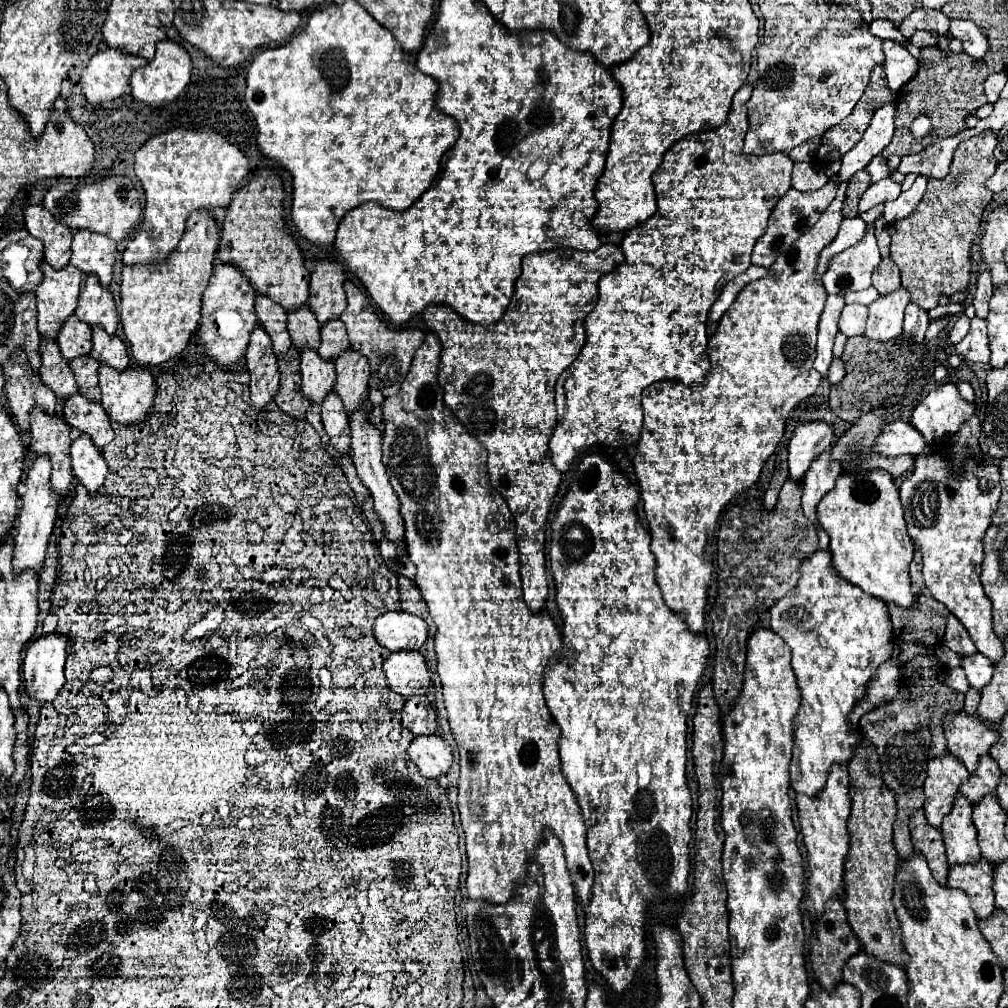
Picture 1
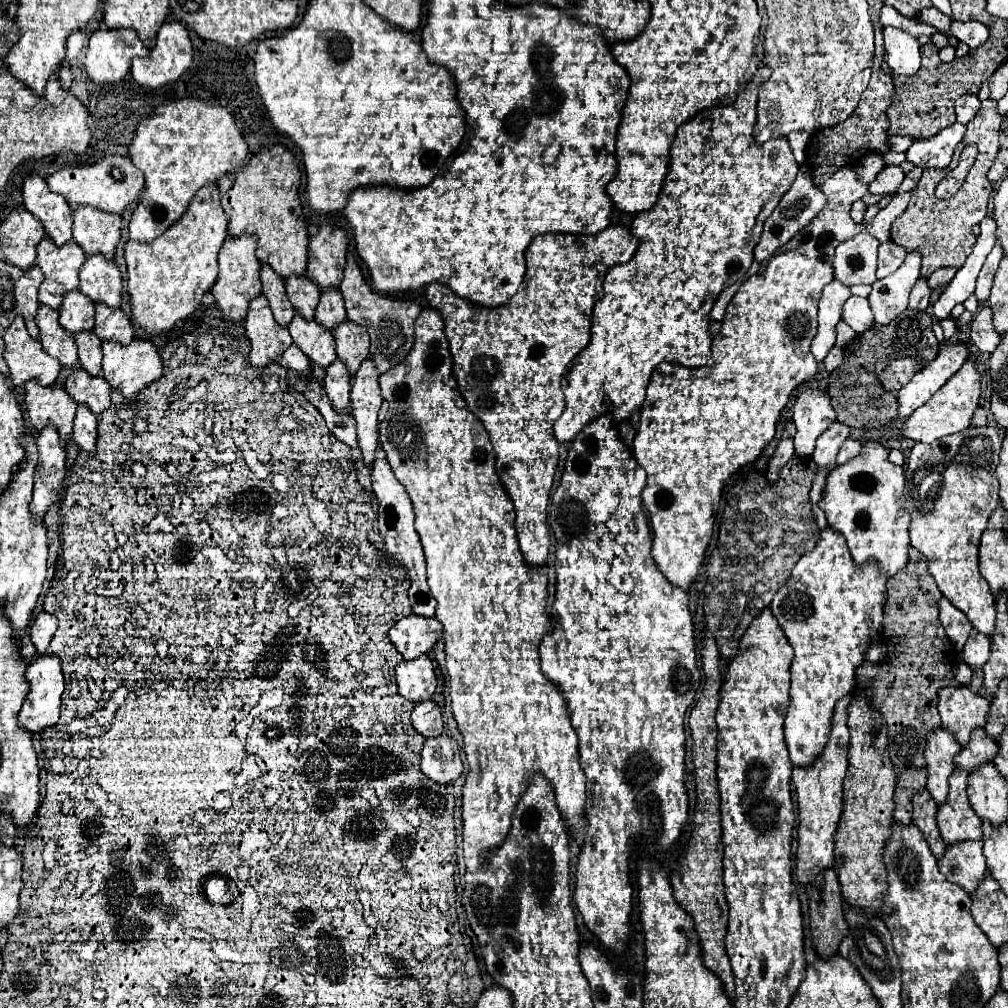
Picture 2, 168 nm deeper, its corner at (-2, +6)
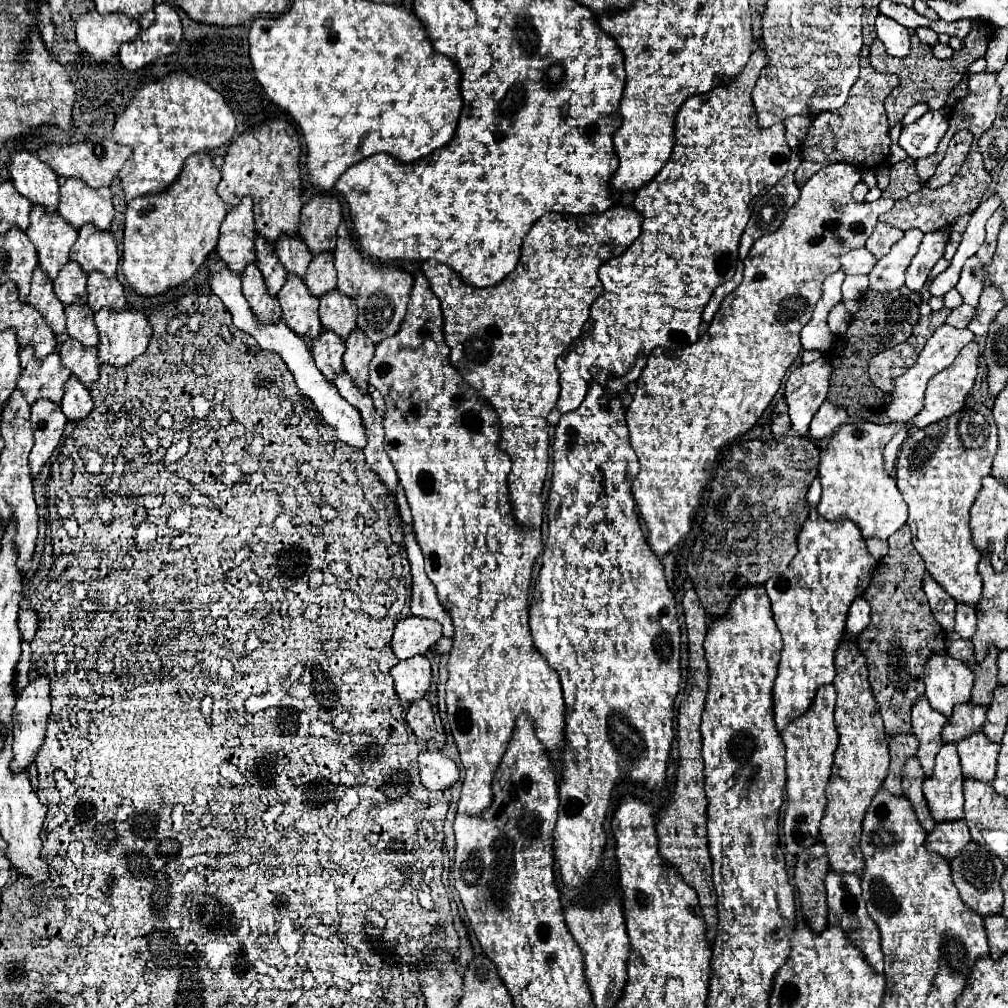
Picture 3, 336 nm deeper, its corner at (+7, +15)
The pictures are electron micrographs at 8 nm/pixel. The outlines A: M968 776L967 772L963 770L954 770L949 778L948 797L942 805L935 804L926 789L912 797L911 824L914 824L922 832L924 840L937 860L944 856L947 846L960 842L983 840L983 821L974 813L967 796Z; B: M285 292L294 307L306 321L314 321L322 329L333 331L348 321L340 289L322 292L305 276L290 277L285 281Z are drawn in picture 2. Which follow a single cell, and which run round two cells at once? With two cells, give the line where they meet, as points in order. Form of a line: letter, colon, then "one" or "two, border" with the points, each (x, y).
A: two, border (938, 805), (935, 813), (936, 825), (939, 829), (939, 834), (947, 845)
B: two, border (322, 292), (314, 310), (314, 318)

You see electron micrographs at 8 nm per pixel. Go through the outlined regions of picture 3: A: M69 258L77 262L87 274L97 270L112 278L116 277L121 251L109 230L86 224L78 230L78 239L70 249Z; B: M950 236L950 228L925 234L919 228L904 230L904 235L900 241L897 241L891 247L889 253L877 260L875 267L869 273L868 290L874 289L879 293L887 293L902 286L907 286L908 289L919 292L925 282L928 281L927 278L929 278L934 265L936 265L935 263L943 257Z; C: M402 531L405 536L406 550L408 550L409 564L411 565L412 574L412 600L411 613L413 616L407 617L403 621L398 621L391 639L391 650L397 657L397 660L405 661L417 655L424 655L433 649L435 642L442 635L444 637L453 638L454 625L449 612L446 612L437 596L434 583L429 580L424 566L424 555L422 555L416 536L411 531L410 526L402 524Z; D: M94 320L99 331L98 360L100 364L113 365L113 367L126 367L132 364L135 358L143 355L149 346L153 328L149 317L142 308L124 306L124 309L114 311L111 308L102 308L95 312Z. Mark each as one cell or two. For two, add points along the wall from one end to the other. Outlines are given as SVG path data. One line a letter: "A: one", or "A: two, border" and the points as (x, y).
A: one
B: two, border (924, 234), (918, 244), (916, 253), (910, 259), (904, 272), (904, 285)
C: two, border (413, 616), (436, 620), (441, 626), (442, 634)
D: one

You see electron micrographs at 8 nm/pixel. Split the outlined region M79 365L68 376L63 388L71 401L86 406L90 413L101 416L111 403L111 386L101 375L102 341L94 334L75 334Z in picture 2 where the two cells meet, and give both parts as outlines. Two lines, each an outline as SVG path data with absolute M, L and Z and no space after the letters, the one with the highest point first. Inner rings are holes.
M94 331L78 333L73 337L77 347L78 366L86 370L86 373L90 376L99 377L103 357L102 341L94 334Z
M78 366L68 376L63 388L66 389L71 401L77 405L86 406L86 409L96 416L101 416L109 409L111 386L105 382L103 375L90 376L86 370Z

